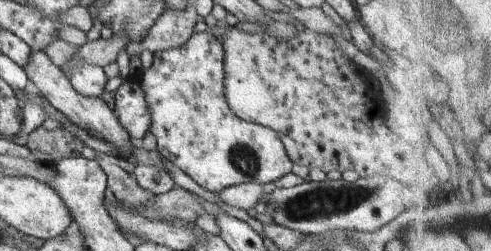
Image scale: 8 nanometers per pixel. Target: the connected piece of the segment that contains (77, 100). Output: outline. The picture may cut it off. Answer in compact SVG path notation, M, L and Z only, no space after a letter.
M42 50L32 51L28 63L26 63L23 69L28 79L33 81L34 85L38 87L41 95L54 109L60 111L66 119L70 119L76 127L88 131L92 137L104 139L106 143L114 143L118 147L118 155L120 155L120 158L117 159L119 163L123 164L121 158L124 155L130 155L132 153L132 147L135 144L132 143L128 132L122 127L120 121L118 121L115 112L110 110L104 100L99 97L84 97L84 95L76 92L76 89L70 83L68 75L64 75L61 67L56 66Z

